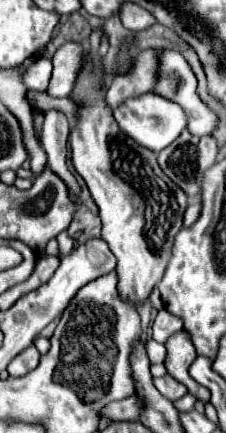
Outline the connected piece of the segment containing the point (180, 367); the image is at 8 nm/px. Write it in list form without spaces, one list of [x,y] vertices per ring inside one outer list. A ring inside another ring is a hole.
[[[187,331],[175,333],[169,343],[165,343],[167,347],[167,359],[165,359],[165,367],[169,371],[171,377],[175,377],[179,383],[183,383],[191,395],[195,395],[201,401],[209,401],[209,389],[201,387],[195,379],[191,379],[189,375],[189,367],[191,363],[197,359],[197,351],[195,345],[191,341],[191,335]]]

